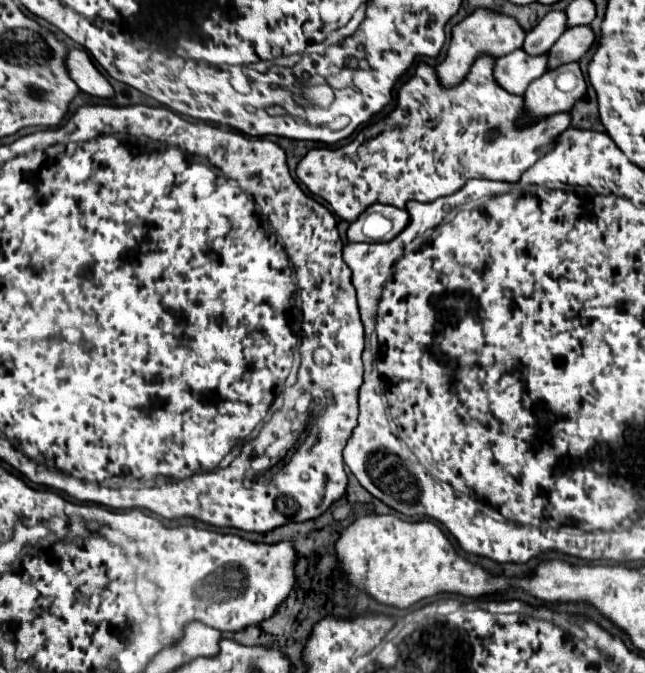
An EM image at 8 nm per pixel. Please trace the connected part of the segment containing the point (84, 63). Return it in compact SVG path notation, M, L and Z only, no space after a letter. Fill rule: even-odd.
M70 50L68 54L68 70L78 88L90 96L98 98L114 98L114 88L108 78L94 66L92 58L84 50Z

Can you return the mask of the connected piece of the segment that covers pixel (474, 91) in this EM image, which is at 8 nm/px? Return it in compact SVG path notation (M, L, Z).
M478 56L462 84L446 88L442 86L436 70L430 64L420 62L414 76L398 90L398 102L386 118L386 122L394 128L370 138L360 132L352 142L338 148L312 148L296 166L298 180L304 182L312 194L324 198L332 206L332 212L346 222L358 220L358 216L374 202L404 208L408 200L432 202L436 198L450 196L470 178L518 182L536 160L556 146L558 136L570 128L572 116L570 112L562 112L518 126L516 120L524 116L524 98L506 92L496 82L494 66L494 56Z

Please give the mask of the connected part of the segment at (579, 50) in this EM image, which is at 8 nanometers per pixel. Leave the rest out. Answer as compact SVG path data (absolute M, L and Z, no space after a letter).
M572 26L568 28L554 48L550 48L550 68L558 68L560 64L580 60L594 44L596 36L590 26Z

